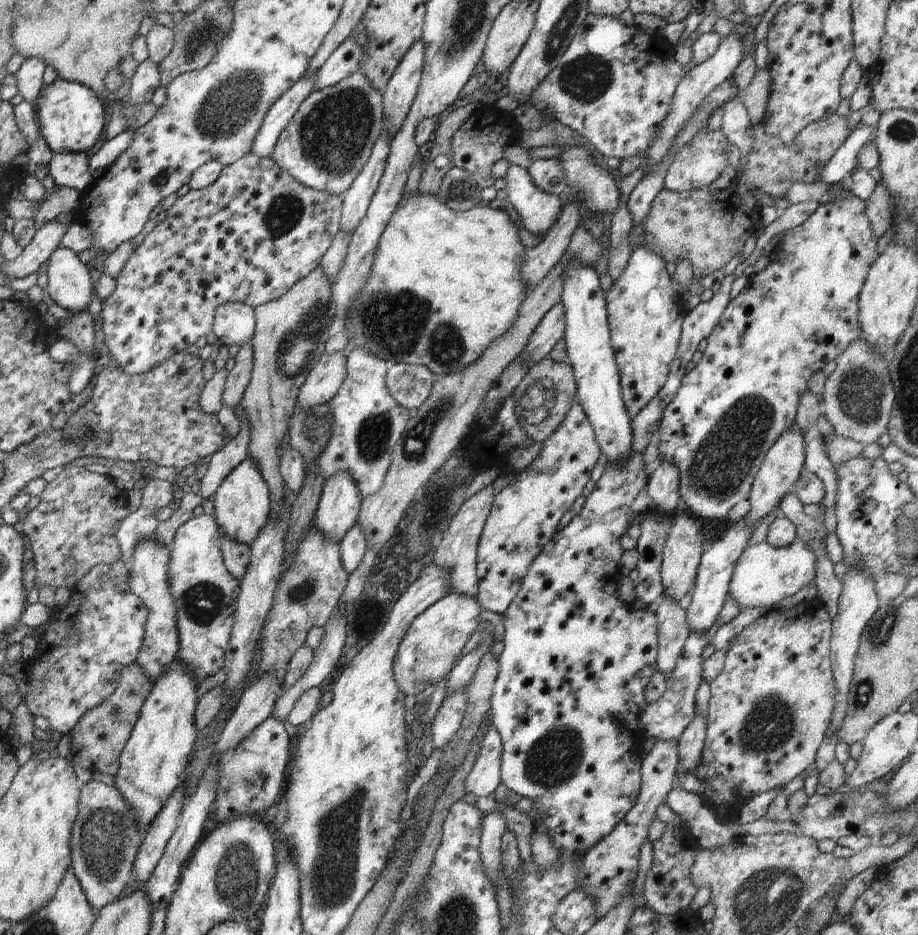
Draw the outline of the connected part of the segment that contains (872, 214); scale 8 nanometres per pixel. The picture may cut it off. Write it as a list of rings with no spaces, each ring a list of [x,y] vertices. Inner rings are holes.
[[[881,183],[876,186],[872,196],[865,202],[865,216],[870,220],[874,236],[878,239],[892,226],[896,206],[894,202],[896,200],[890,196],[890,192]]]

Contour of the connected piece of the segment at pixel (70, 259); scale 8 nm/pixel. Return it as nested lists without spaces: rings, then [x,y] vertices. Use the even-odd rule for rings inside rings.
[[[59,247],[50,254],[48,261],[48,301],[69,312],[88,310],[95,286],[78,253]]]

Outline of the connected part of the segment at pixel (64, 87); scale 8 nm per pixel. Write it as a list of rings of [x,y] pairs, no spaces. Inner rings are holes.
[[[57,79],[48,86],[44,84],[42,90],[40,90],[36,118],[40,133],[44,136],[44,140],[46,140],[48,147],[53,153],[64,153],[68,151],[86,155],[98,140],[100,140],[102,130],[104,130],[107,112],[107,104],[94,93],[94,90],[78,82]]]

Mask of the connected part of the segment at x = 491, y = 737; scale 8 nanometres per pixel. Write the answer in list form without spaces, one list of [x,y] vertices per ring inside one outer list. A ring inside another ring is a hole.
[[[491,726],[481,741],[481,750],[472,772],[464,780],[466,793],[478,798],[494,796],[501,784],[502,738]]]

